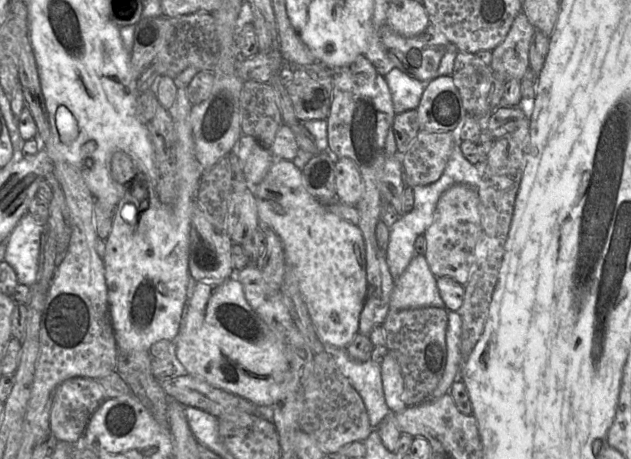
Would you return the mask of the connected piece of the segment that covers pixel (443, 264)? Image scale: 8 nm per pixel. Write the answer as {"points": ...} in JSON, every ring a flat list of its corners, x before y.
{"points":[[455,184,440,197,432,224,424,233,425,258,431,272,438,277,450,277,465,285,476,262,475,248,482,233,477,190,466,184]]}

